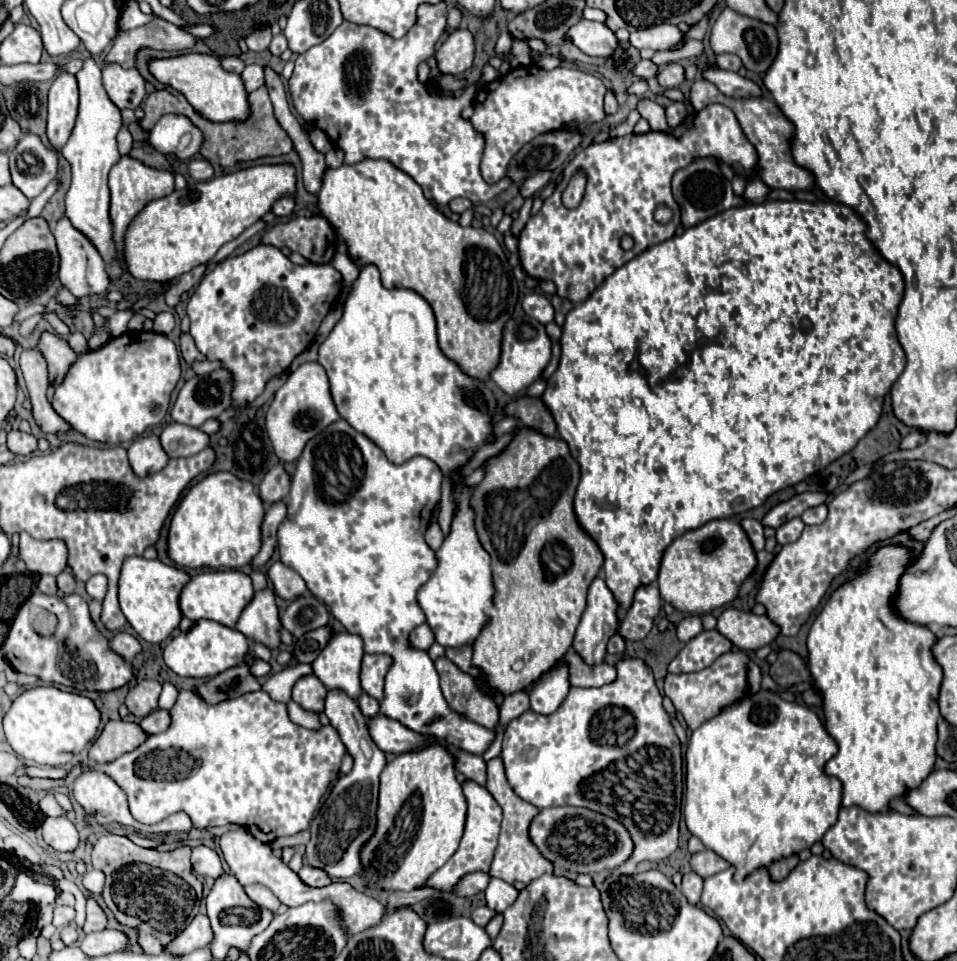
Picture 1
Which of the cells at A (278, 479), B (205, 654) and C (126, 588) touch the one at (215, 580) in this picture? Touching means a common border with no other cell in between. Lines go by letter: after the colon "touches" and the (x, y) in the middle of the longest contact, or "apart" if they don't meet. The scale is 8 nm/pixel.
A: apart
B: touches (215, 621)
C: touches (179, 597)

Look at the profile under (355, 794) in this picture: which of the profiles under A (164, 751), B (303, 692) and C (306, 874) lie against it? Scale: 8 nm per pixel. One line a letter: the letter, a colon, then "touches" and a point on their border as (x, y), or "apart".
A: touches (321, 801)
B: touches (325, 700)
C: touches (322, 868)

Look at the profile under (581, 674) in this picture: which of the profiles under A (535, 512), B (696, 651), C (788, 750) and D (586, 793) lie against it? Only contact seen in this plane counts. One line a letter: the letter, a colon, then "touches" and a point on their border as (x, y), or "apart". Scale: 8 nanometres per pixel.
A: touches (562, 656)
B: apart
C: apart
D: touches (600, 685)

